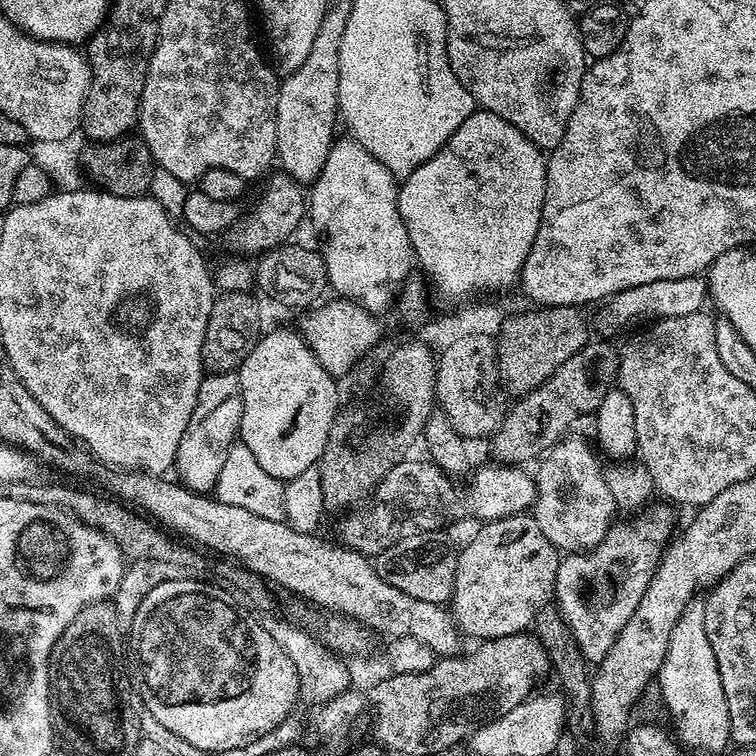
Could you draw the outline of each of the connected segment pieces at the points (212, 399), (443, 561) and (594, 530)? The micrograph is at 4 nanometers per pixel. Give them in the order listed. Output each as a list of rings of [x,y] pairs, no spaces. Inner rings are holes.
[[[235,371],[216,372],[213,376],[212,373],[205,375],[203,383],[200,384],[200,396],[202,411],[180,443],[176,464],[178,469],[180,468],[179,479],[187,487],[194,492],[208,494],[215,489],[220,480],[224,463],[242,432],[244,394],[239,375]]]
[[[443,531],[421,532],[418,536],[411,536],[398,541],[394,546],[375,557],[374,563],[378,574],[390,582],[390,586],[398,586],[402,594],[410,594],[410,598],[422,598],[422,602],[434,602],[447,605],[455,594],[455,575],[458,574],[459,551],[458,544],[444,537]]]
[[[569,434],[550,448],[539,464],[537,472],[534,472],[537,498],[532,507],[532,516],[546,538],[550,538],[552,544],[562,552],[566,552],[566,549],[591,551],[603,544],[613,529],[612,522],[620,507],[610,490],[604,466],[601,466],[591,446],[582,437]]]

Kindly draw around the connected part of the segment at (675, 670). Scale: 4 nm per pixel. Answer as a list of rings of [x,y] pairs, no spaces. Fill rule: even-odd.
[[[693,604],[688,611],[681,614],[681,620],[673,629],[671,639],[667,642],[667,656],[658,673],[658,683],[664,691],[664,700],[676,718],[677,737],[683,745],[690,745],[704,752],[720,752],[726,744],[731,743],[732,719],[729,702],[726,700],[725,687],[722,685],[721,671],[718,670],[717,654],[714,652],[711,633],[706,628],[706,618],[710,610],[699,604]]]

